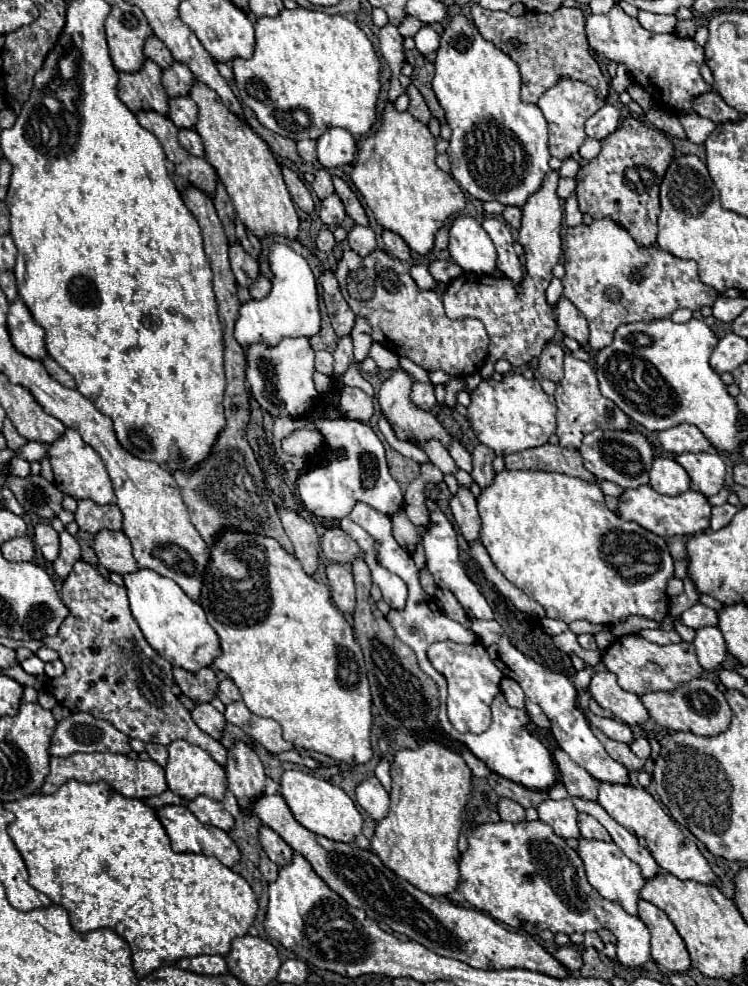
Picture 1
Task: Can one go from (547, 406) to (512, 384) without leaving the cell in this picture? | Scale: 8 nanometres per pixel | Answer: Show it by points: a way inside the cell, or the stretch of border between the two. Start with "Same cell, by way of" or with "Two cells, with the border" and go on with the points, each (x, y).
Same cell, by way of (529, 395)

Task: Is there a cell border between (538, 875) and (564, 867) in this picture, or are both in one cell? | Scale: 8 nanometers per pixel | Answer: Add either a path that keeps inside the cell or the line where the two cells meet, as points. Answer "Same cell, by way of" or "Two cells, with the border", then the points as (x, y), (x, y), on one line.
Same cell, by way of (551, 871)

